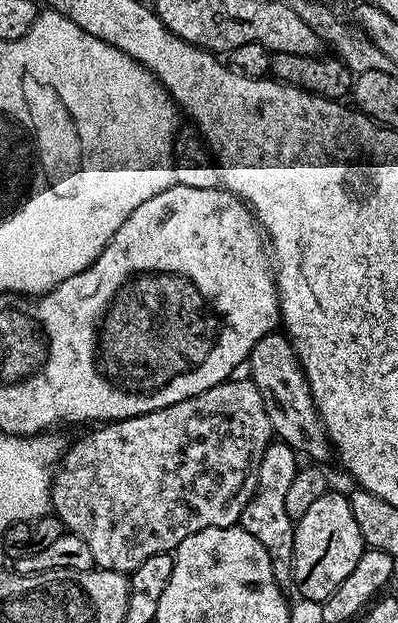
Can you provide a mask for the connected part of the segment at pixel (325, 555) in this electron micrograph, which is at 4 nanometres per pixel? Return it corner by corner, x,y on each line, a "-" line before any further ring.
329,492
318,496
317,502
308,509
306,516
295,519
294,525
296,527
294,560
292,561
294,590
297,590
302,597
316,602
315,604
322,604
332,595
334,588
338,588
338,584
342,584
342,580
346,580
346,576
350,576
350,572
354,572
354,564
358,564
362,552
366,549
364,537
362,532
358,532
358,523
354,520
354,512
350,512
350,504
343,493
340,495

